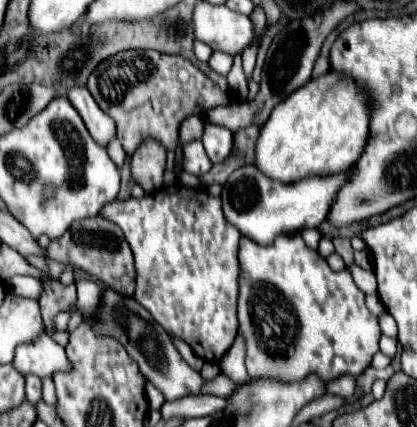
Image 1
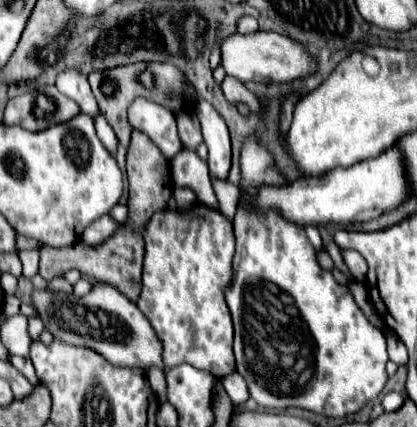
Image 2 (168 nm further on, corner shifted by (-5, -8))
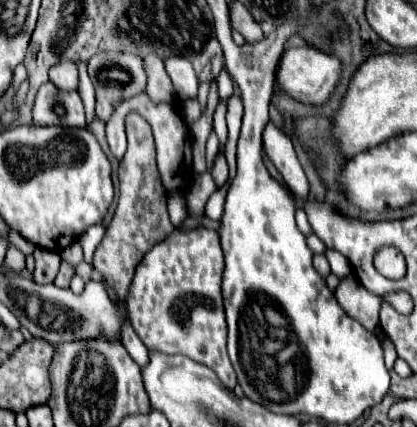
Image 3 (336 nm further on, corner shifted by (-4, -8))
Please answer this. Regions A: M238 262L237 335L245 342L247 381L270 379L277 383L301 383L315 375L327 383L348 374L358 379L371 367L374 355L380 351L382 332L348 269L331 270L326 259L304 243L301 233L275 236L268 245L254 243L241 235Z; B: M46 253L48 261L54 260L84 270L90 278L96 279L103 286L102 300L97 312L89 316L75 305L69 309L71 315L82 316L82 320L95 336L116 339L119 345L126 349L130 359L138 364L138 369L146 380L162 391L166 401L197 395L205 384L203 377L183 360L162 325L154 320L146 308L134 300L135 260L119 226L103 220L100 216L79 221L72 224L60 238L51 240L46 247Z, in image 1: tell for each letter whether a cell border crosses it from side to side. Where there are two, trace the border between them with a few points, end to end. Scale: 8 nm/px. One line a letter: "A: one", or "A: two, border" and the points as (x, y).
A: one
B: two, border (103, 286), (118, 292), (132, 297)

